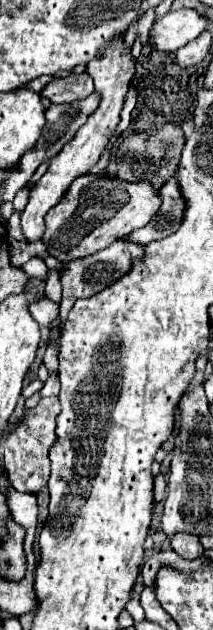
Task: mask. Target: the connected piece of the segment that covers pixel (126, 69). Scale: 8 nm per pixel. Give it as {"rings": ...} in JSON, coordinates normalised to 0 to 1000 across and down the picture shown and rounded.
{"rings":[[[582,59],[545,62],[516,68],[516,75],[488,78],[479,94],[441,94],[404,103],[404,116],[441,125],[441,144],[460,144],[469,154],[469,167],[460,173],[413,186],[413,192],[357,208],[347,221],[329,227],[310,227],[310,233],[291,233],[291,240],[235,256],[225,271],[197,278],[197,284],[150,297],[141,303],[141,319],[122,325],[122,332],[103,335],[103,370],[113,379],[131,386],[150,383],[188,383],[197,379],[197,367],[216,367],[207,357],[207,344],[216,338],[291,316],[291,310],[319,303],[329,290],[413,275],[479,249],[516,217],[535,214],[554,195],[563,195],[563,176],[601,148],[601,135],[610,125],[629,119],[629,94],[610,87],[601,78],[582,78]]]}

